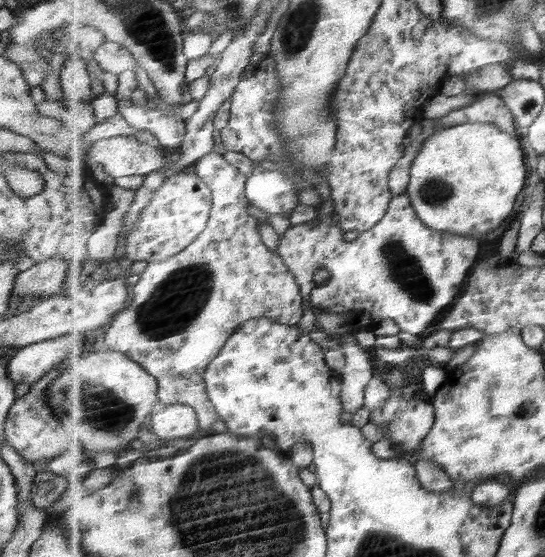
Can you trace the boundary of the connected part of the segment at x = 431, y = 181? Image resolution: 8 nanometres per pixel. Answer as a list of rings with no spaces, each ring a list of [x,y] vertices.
[[[467,123],[439,130],[422,147],[411,169],[408,194],[415,211],[429,227],[457,234],[487,234],[497,230],[513,212],[517,196],[525,190],[529,170],[525,164],[522,132],[510,133],[493,123]]]

